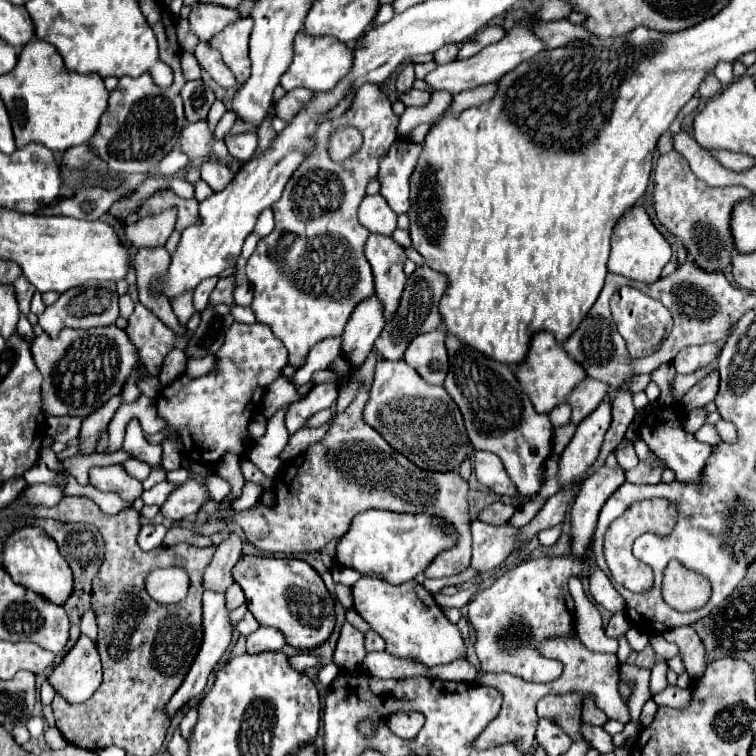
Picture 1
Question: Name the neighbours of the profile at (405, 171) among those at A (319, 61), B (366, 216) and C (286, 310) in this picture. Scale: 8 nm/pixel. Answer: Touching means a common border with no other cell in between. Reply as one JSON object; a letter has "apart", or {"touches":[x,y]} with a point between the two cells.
{"A":"apart","B":{"touches":[388,203]},"C":{"touches":[383,155]}}

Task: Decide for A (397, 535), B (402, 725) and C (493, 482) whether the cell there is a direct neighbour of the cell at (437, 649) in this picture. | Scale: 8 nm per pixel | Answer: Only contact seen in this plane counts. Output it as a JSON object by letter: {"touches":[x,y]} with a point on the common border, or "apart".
{"A":{"touches":[388,581]},"B":"apart","C":"apart"}

